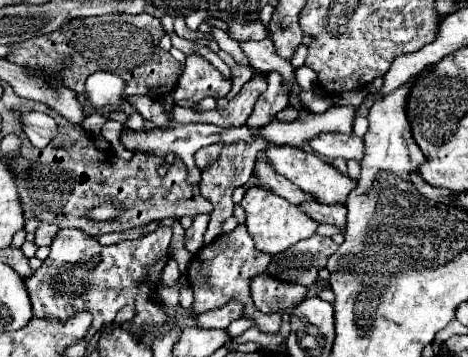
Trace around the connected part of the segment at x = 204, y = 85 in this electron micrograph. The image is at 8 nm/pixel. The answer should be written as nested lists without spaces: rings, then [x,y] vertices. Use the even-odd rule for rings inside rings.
[[[189,55],[173,97],[175,101],[191,101],[197,105],[205,97],[219,99],[225,97],[229,91],[231,79],[223,77],[207,59]]]

